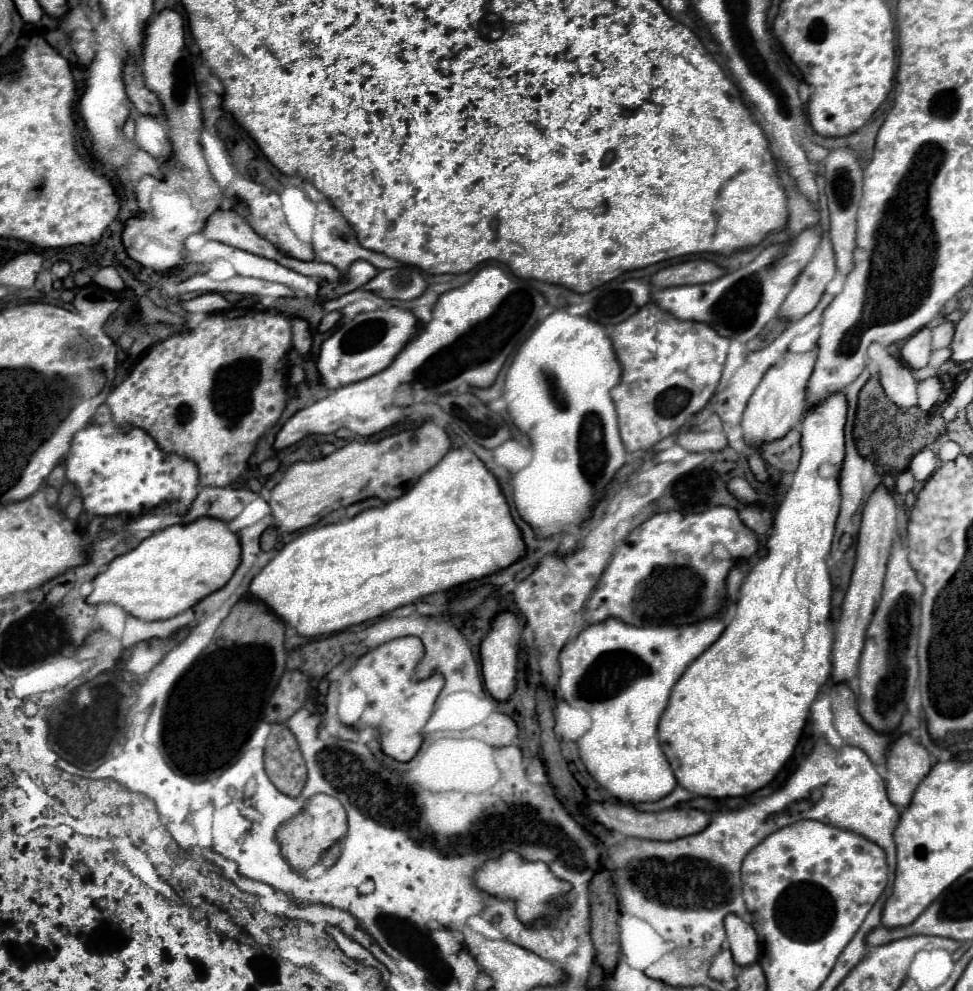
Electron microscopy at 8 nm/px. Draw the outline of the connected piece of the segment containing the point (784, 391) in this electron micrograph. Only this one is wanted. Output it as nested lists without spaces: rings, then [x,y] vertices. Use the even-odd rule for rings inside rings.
[[[817,345],[811,351],[805,353],[787,353],[783,365],[773,365],[765,377],[761,379],[761,383],[757,385],[757,389],[753,391],[747,409],[743,413],[743,421],[741,421],[741,429],[743,429],[743,437],[745,443],[749,447],[757,447],[761,445],[761,441],[775,441],[777,437],[783,437],[789,429],[797,427],[803,413],[805,413],[805,397],[807,397],[807,383],[809,377],[813,373],[813,365],[817,361]]]

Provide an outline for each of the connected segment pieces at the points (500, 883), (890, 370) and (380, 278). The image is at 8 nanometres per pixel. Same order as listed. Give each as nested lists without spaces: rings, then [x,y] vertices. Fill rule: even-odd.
[[[503,853],[499,859],[487,861],[477,873],[475,873],[475,883],[479,889],[485,893],[491,893],[499,899],[513,899],[517,903],[517,915],[523,923],[535,923],[543,919],[547,913],[553,911],[551,901],[555,897],[561,897],[569,891],[569,883],[553,877],[549,867],[541,861],[537,863],[527,863],[517,853]]]
[[[881,345],[871,347],[871,357],[877,363],[885,395],[903,409],[917,405],[917,381],[913,379],[911,367]]]
[[[397,267],[379,271],[375,279],[365,283],[361,289],[371,291],[383,299],[415,299],[425,291],[425,281],[421,277],[421,271],[415,267]]]

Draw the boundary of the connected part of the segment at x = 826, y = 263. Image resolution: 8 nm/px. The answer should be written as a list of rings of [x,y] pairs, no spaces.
[[[825,235],[819,253],[803,269],[801,277],[797,277],[795,287],[791,289],[789,297],[785,299],[785,305],[781,307],[781,315],[785,319],[799,319],[811,309],[815,309],[821,295],[825,293],[825,287],[835,277],[835,273],[837,273],[837,265],[835,265],[833,245]]]

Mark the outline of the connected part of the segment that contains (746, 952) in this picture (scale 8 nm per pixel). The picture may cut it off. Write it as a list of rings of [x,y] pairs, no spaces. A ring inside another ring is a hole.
[[[729,913],[725,917],[725,931],[735,963],[739,967],[755,963],[759,957],[759,941],[755,929],[749,923],[745,923],[739,915]]]

